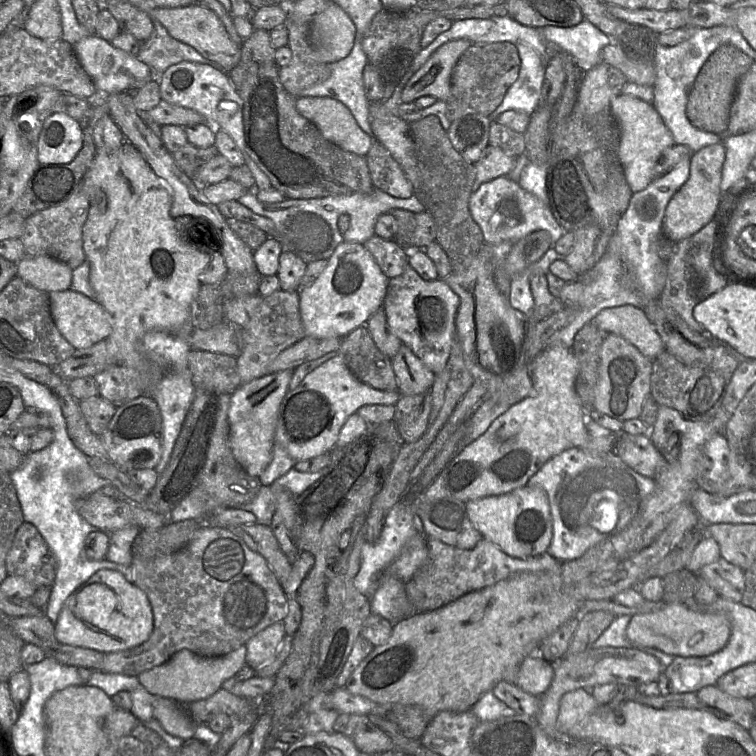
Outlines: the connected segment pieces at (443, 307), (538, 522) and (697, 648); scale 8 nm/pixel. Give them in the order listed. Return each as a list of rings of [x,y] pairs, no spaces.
[[[408,264],[403,274],[389,280],[383,310],[392,333],[438,375],[446,367],[456,338],[455,318],[459,303],[458,295],[443,279],[426,281]]]
[[[526,485],[506,494],[470,500],[465,504],[469,519],[483,538],[490,540],[509,556],[527,559],[548,552],[553,535],[553,522],[548,496],[543,489]]]
[[[665,603],[654,612],[632,615],[626,631],[634,647],[654,648],[683,657],[702,657],[719,652],[727,645],[731,632],[726,615],[696,612],[680,603]]]

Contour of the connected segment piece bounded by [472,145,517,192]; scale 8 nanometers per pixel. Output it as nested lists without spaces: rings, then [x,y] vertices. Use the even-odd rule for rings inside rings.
[[[488,145],[480,158],[474,163],[475,181],[472,192],[484,182],[507,176],[513,169],[516,160],[517,157],[508,155],[498,147]]]

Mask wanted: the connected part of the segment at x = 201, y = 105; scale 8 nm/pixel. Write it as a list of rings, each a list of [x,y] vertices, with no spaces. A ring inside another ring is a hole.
[[[183,61],[170,66],[162,74],[155,75],[157,75],[161,100],[192,109],[202,115],[206,123],[227,133],[243,154],[245,165],[253,174],[255,190],[273,188],[267,175],[245,154],[243,102],[226,72],[216,66]]]

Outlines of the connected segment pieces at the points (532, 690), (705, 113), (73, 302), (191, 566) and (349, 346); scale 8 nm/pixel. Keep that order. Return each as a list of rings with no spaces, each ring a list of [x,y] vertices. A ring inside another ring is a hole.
[[[529,654],[519,664],[515,685],[524,692],[540,697],[550,687],[554,677],[552,663],[540,654]]]
[[[723,44],[711,54],[701,68],[688,95],[686,115],[694,127],[717,135],[726,131],[737,84],[754,61],[732,44]]]
[[[70,289],[49,293],[52,319],[64,339],[75,349],[84,349],[106,340],[112,330],[111,320],[103,307],[95,300]]]
[[[213,524],[202,525],[193,535],[191,540],[182,549],[166,555],[160,555],[152,559],[133,558],[133,576],[135,585],[143,590],[151,603],[154,618],[154,629],[149,639],[143,644],[124,651],[105,654],[100,671],[110,674],[122,674],[138,677],[139,674],[154,667],[166,663],[177,652],[187,649],[196,654],[206,657],[224,656],[246,643],[256,634],[268,626],[283,621],[288,612],[288,598],[282,588],[280,581],[269,567],[267,560],[258,552],[248,547],[245,541],[234,534],[229,528]]]
[[[365,325],[343,338],[339,352],[359,381],[381,391],[398,390],[392,359],[377,348]]]

